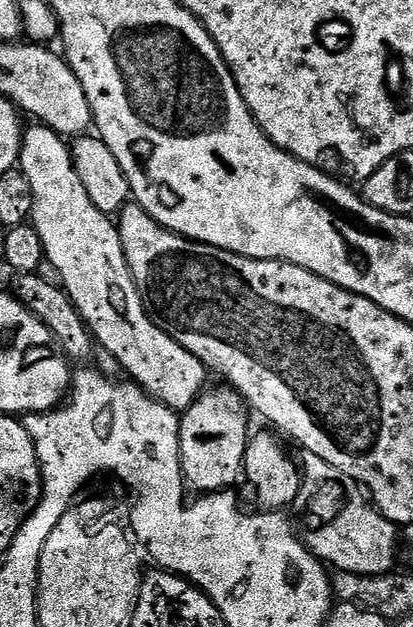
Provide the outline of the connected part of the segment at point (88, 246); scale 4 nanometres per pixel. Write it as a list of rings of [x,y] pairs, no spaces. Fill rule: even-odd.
[[[41,123],[31,127],[23,133],[23,151],[19,154],[18,167],[25,178],[29,178],[29,186],[33,186],[33,214],[30,223],[34,224],[37,234],[41,234],[41,242],[47,251],[46,263],[55,267],[54,275],[58,283],[77,306],[81,318],[91,329],[92,337],[121,362],[124,373],[147,395],[159,400],[167,408],[186,410],[193,406],[208,387],[209,370],[192,352],[182,348],[166,330],[160,328],[155,317],[147,312],[129,270],[116,221],[97,210],[97,206],[93,206],[93,198],[85,194],[85,186],[81,186],[68,141]]]

